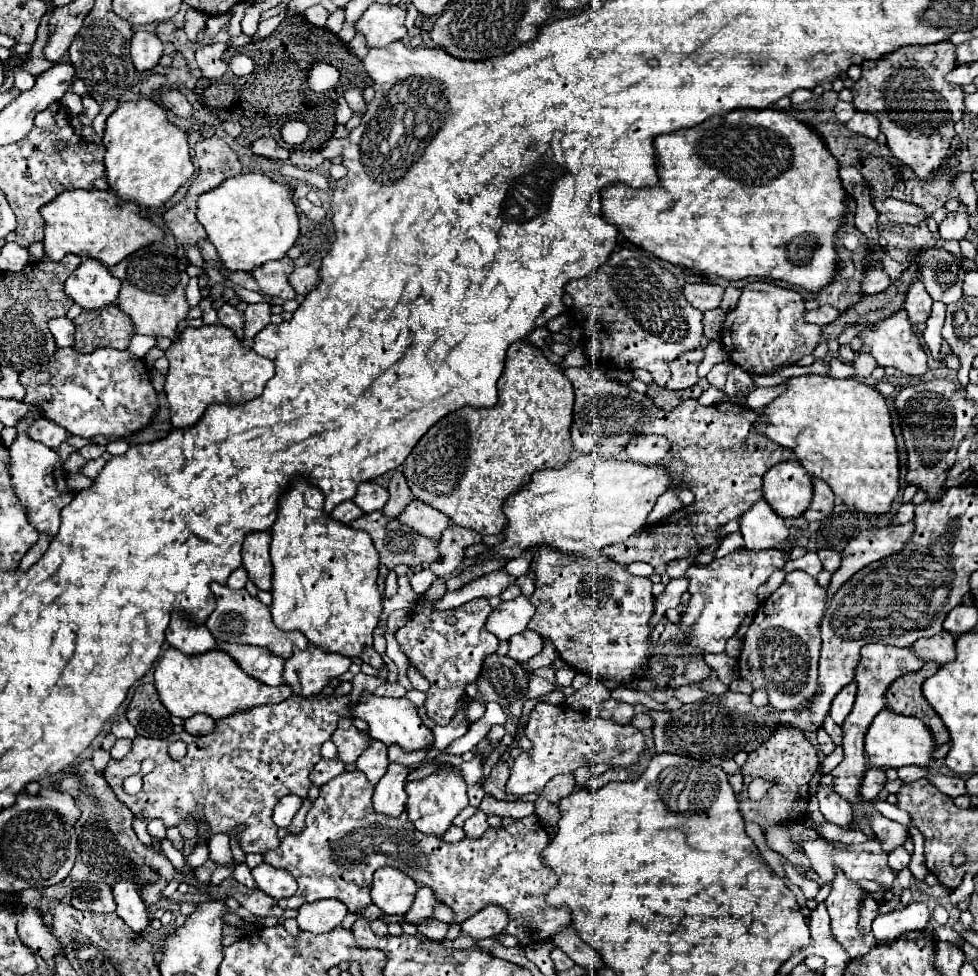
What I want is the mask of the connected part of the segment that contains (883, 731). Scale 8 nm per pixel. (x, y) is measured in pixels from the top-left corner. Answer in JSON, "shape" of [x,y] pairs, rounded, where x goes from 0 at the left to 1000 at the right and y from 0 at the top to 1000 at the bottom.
{"shape":[[[902,727],[885,750],[885,775],[896,787],[922,787],[922,785],[943,785],[949,787],[957,768],[955,754],[951,746],[933,734],[922,734],[912,727]]]}

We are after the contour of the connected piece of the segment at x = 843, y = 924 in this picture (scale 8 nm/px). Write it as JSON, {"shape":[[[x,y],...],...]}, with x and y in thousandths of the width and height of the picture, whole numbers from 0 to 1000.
{"shape":[[[855,895],[851,914],[845,920],[851,959],[867,975],[869,982],[888,977],[888,973],[896,967],[892,955],[877,955],[877,924],[881,924],[883,918],[885,914],[875,904],[869,904],[863,900],[863,895]]]}

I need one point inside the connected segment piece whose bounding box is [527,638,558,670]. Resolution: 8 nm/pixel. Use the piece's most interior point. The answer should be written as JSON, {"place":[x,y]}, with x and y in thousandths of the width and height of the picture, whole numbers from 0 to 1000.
{"place":[560,671]}

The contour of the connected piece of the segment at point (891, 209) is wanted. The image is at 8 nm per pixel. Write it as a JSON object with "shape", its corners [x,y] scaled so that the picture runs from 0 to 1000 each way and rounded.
{"shape":[[[894,201],[892,207],[898,219],[906,219],[906,223],[916,230],[939,230],[945,223],[943,213],[928,211],[926,207],[918,207],[912,203],[898,203],[898,201]]]}

